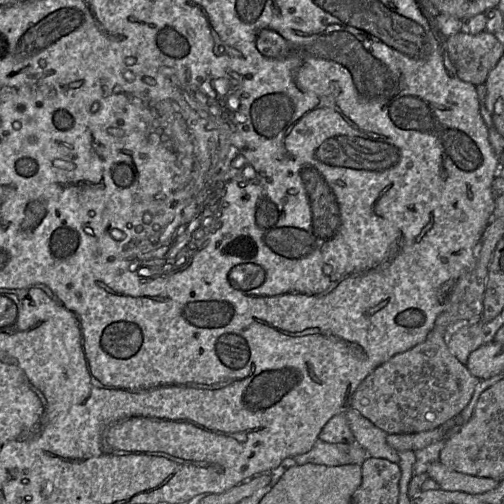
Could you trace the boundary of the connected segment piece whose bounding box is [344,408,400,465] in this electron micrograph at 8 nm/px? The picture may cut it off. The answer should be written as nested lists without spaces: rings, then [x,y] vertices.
[[[353,408],[347,409],[344,414],[356,441],[371,457],[386,459],[399,465],[398,452],[387,443],[386,432]]]

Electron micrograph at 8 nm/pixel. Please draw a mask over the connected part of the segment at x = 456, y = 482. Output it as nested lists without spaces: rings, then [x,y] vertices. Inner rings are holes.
[[[436,461],[427,470],[428,477],[433,479],[440,489],[460,491],[468,494],[482,494],[495,489],[499,482],[491,478],[478,477],[453,471]]]

